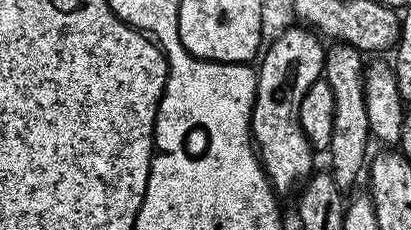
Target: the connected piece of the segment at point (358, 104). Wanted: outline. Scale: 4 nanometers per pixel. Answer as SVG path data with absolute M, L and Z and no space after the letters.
M332 43L327 46L322 79L330 87L330 91L334 91L334 132L330 135L326 153L327 156L332 156L330 172L334 183L338 183L338 187L345 191L351 191L359 177L361 180L366 169L366 162L370 157L368 141L370 142L372 132L370 131L370 115L366 115L365 68L365 58L353 45Z

